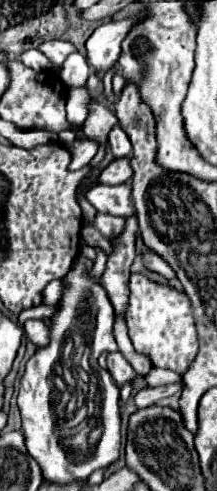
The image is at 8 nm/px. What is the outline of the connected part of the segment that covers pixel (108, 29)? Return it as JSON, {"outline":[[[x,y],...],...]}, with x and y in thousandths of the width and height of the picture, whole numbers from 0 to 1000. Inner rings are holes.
{"outline":[[[631,37],[502,41],[502,45],[465,49],[456,57],[438,57],[438,65],[392,86],[401,130],[438,147],[484,151],[502,138],[530,134],[548,106],[558,106],[558,86],[622,45],[631,45]]]}

